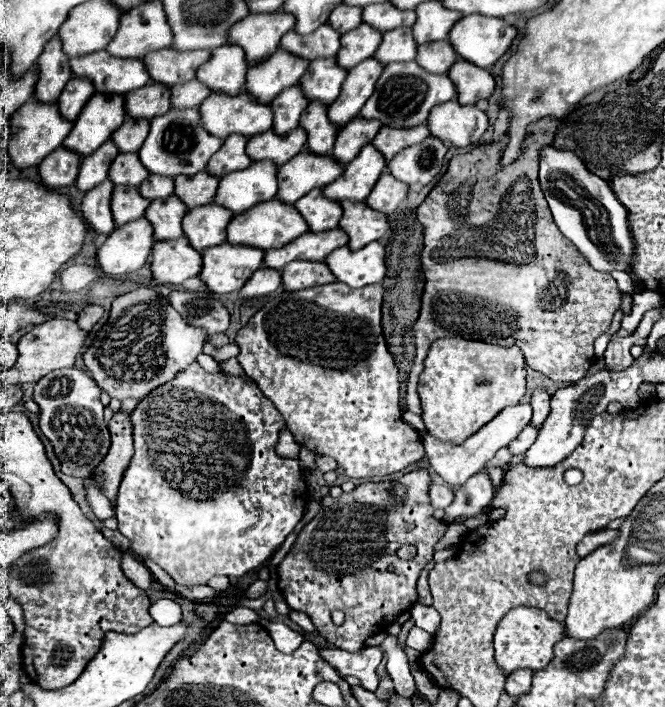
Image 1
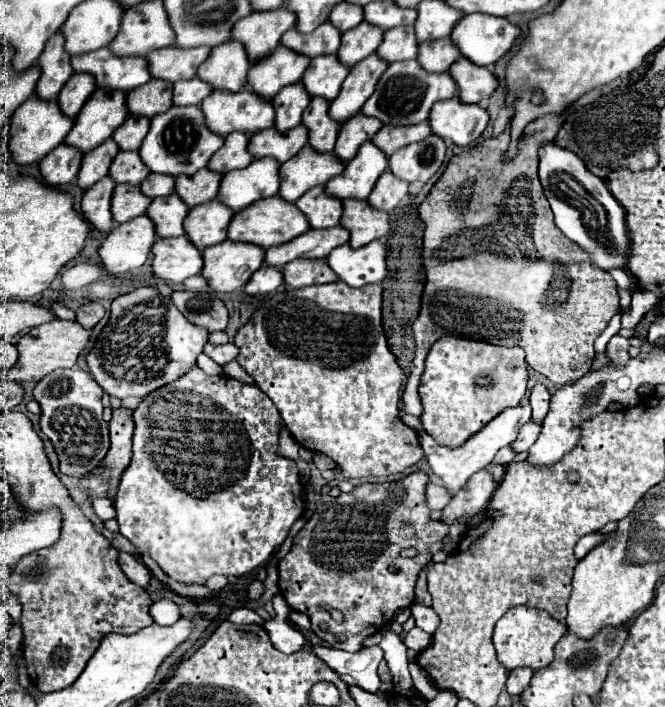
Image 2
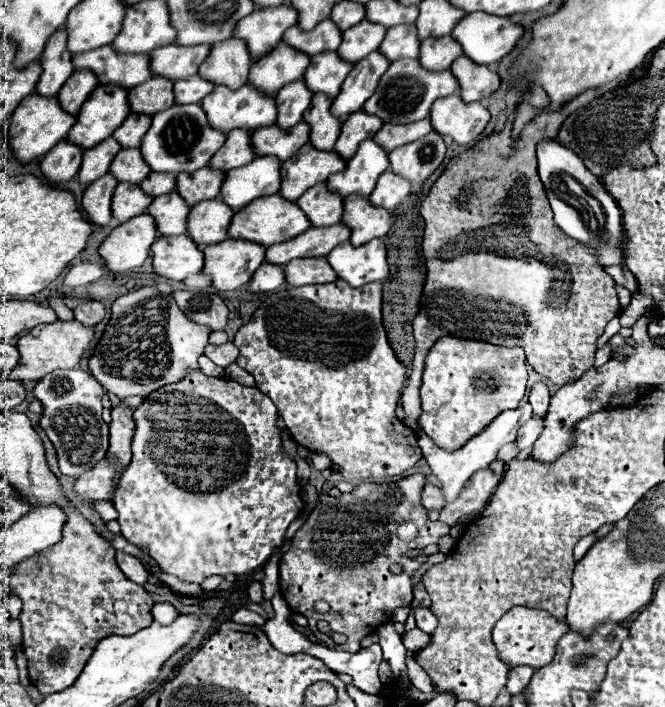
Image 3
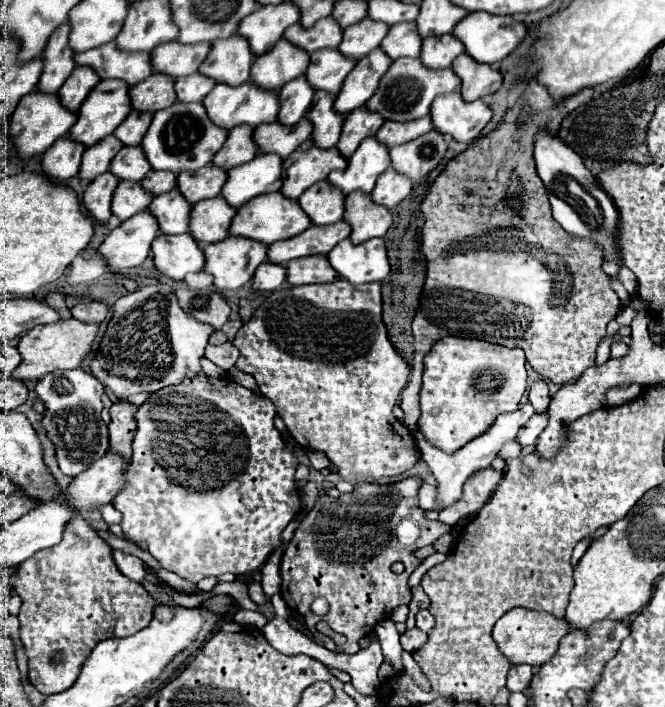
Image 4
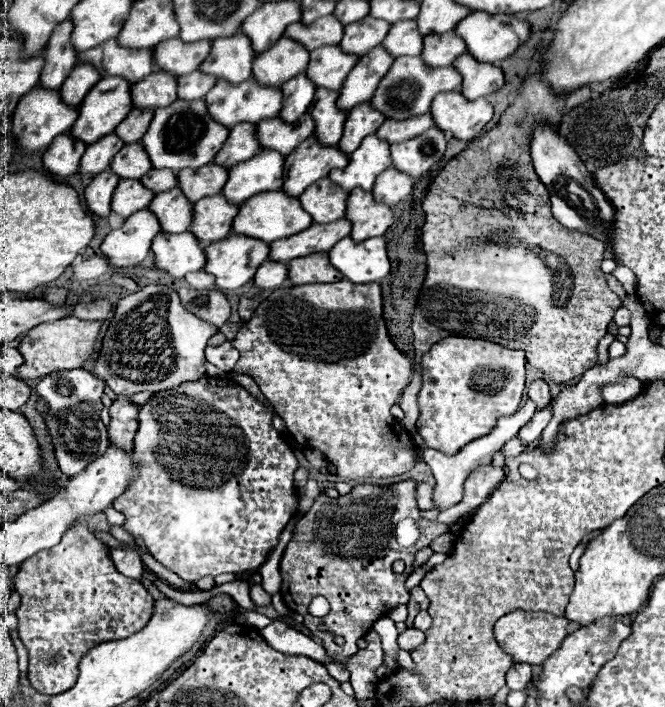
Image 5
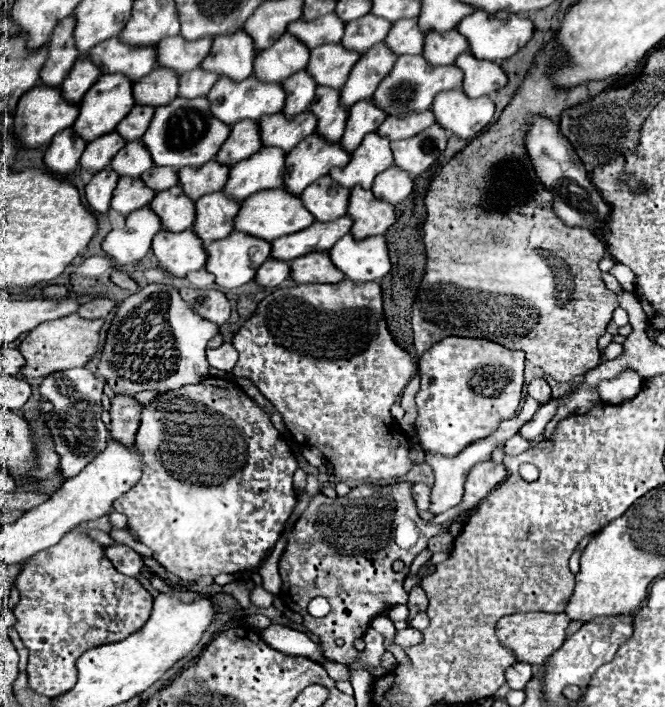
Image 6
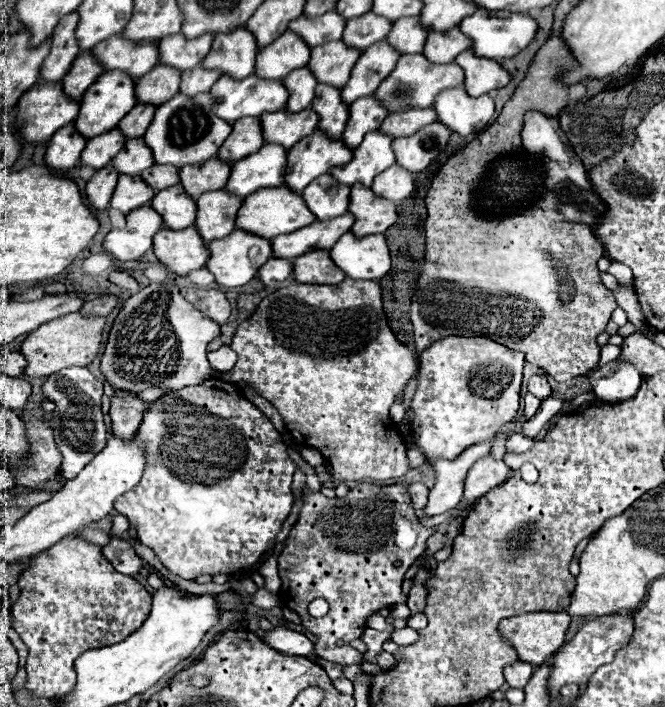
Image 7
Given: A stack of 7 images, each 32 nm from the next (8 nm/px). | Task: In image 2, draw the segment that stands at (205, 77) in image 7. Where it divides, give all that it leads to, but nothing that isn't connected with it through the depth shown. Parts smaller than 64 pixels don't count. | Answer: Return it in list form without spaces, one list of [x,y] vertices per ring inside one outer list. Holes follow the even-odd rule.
[[[192,78],[192,82],[176,82],[172,104],[174,106],[198,106],[210,92],[212,88],[204,86],[200,78]]]

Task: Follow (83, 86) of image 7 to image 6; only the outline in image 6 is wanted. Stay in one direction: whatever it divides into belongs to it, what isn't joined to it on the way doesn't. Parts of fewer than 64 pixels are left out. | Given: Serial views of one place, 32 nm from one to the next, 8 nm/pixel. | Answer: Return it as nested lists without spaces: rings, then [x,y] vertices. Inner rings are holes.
[[[80,56],[76,60],[76,66],[72,68],[72,74],[68,74],[68,78],[64,80],[64,86],[60,86],[64,100],[70,104],[80,104],[84,94],[98,82],[98,78],[100,70],[96,70],[96,66],[88,64],[86,58]]]

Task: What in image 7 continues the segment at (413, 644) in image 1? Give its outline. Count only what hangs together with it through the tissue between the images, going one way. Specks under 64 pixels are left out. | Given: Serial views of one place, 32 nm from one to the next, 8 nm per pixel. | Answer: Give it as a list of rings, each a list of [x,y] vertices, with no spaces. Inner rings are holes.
[[[402,628],[402,630],[394,630],[394,634],[392,634],[392,640],[398,644],[398,646],[410,646],[410,644],[414,644],[414,642],[418,642],[418,638],[420,638],[420,634],[416,632],[416,630],[412,630],[412,628]]]

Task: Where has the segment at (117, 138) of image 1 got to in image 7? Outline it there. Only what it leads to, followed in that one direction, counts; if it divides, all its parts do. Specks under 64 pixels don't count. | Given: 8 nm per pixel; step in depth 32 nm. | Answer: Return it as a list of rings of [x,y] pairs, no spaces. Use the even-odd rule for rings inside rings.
[[[136,104],[136,106],[126,114],[126,118],[120,122],[118,130],[120,130],[128,140],[132,140],[132,138],[142,138],[144,132],[148,130],[152,118],[154,118],[154,110],[156,110],[156,106],[140,106],[140,104]]]

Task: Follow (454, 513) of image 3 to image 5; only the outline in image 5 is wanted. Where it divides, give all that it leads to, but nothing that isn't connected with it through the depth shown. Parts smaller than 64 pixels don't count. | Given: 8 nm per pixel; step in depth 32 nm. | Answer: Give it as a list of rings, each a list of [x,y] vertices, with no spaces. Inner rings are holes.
[[[490,464],[476,468],[464,482],[464,498],[456,506],[442,510],[436,520],[442,524],[456,524],[462,516],[474,514],[502,480],[504,480],[502,468],[494,468]]]

